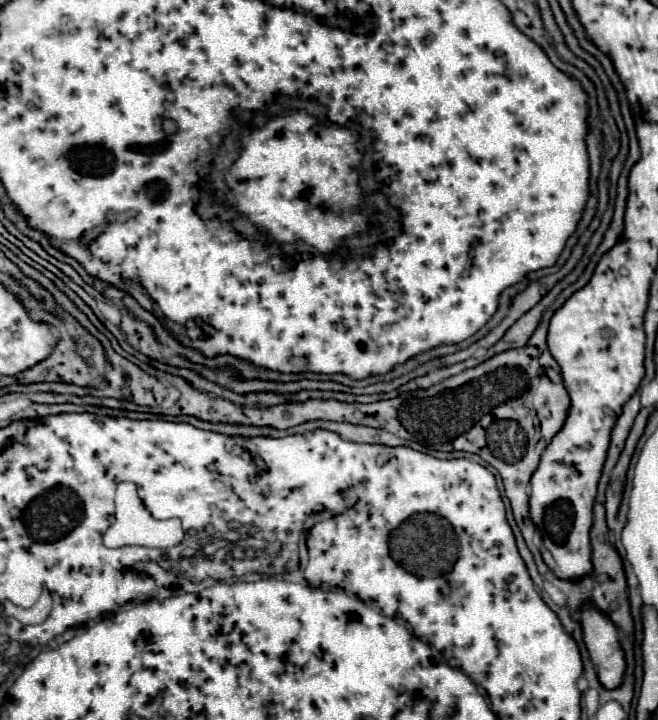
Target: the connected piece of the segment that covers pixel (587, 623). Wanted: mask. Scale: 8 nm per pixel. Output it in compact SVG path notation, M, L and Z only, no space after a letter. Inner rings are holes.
M585 609L585 613L581 613L581 625L591 661L599 667L599 681L603 687L615 689L625 671L617 629L613 629L613 625L609 625L601 613L593 613L593 609Z

